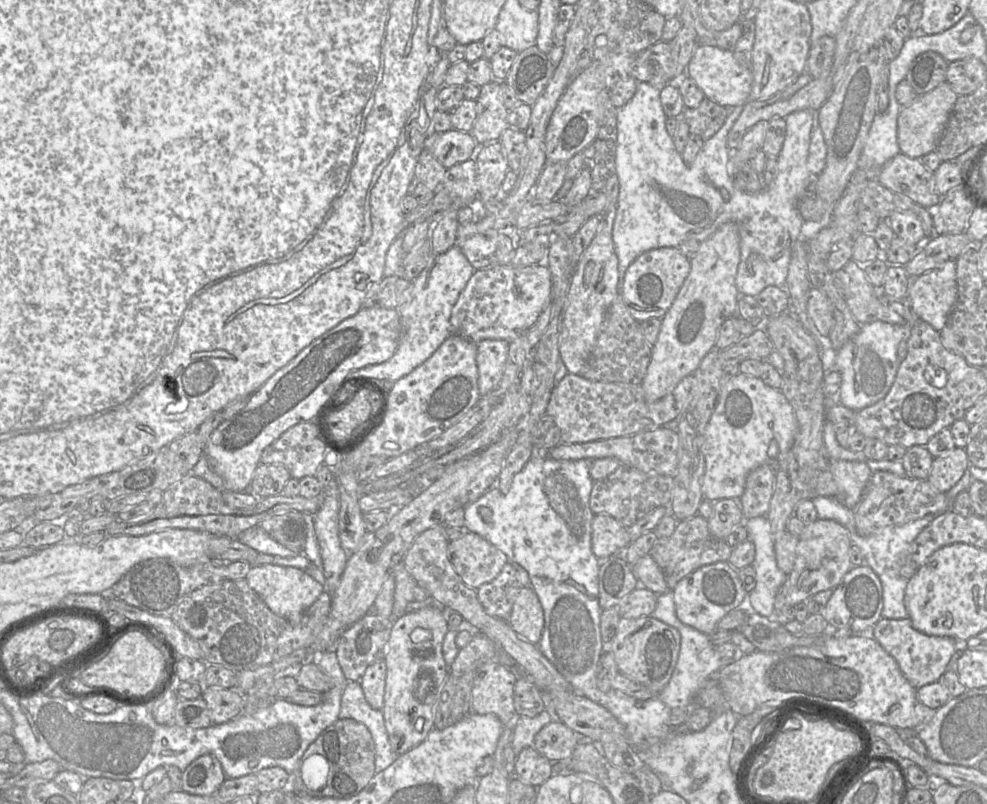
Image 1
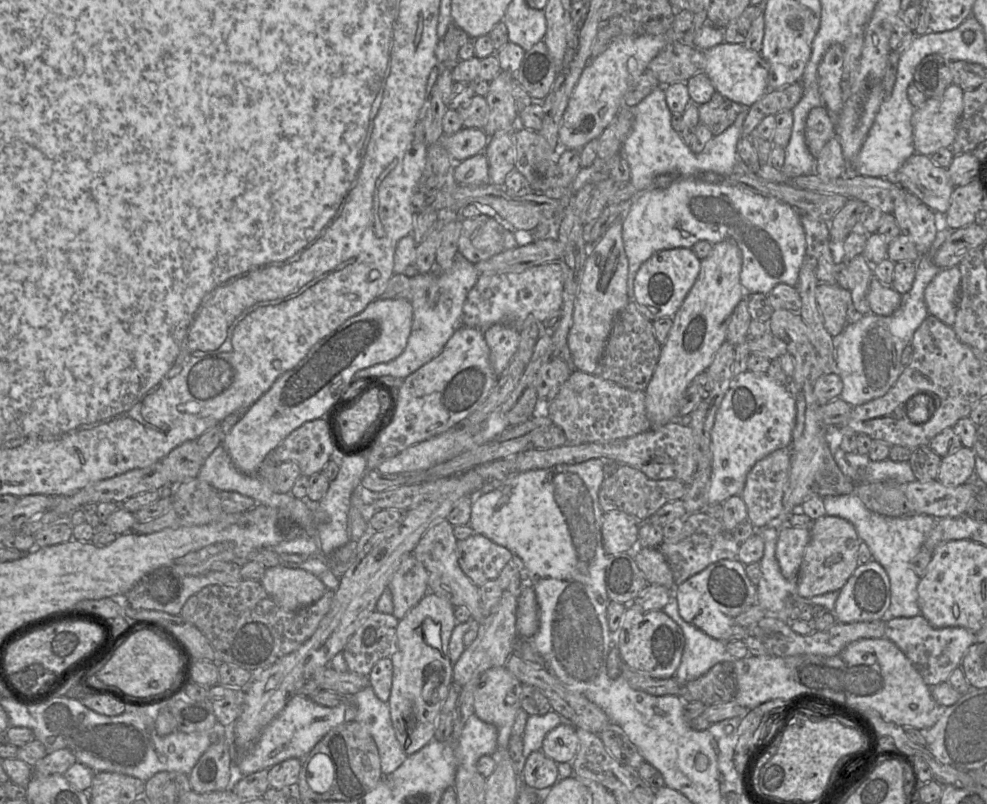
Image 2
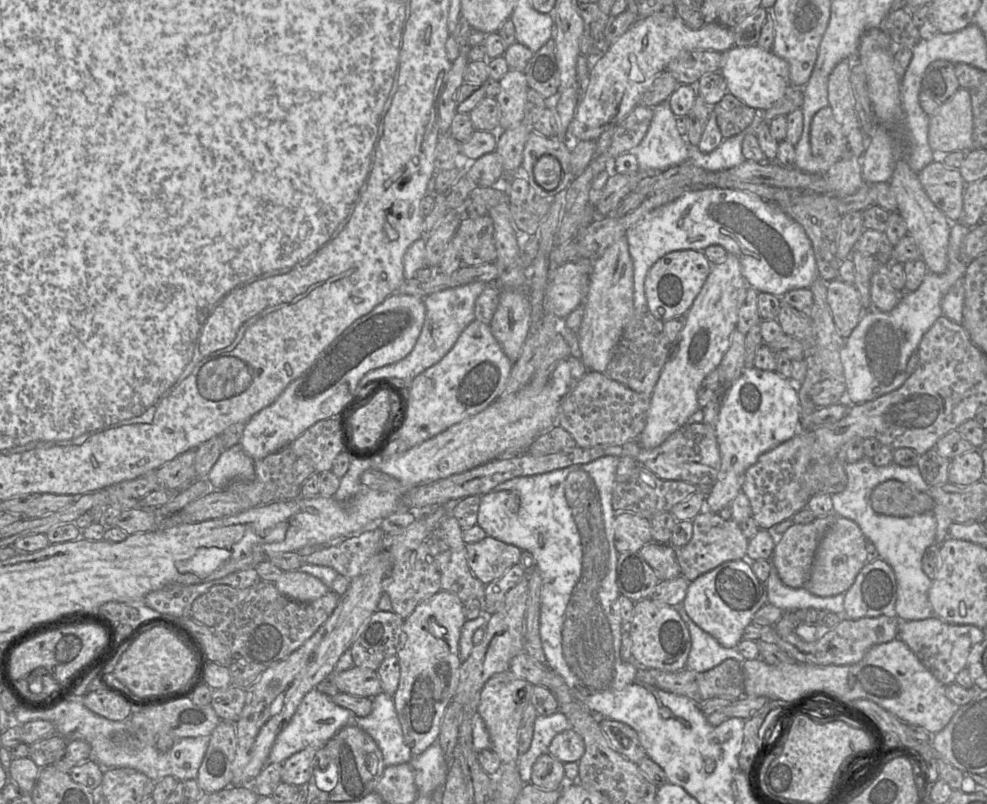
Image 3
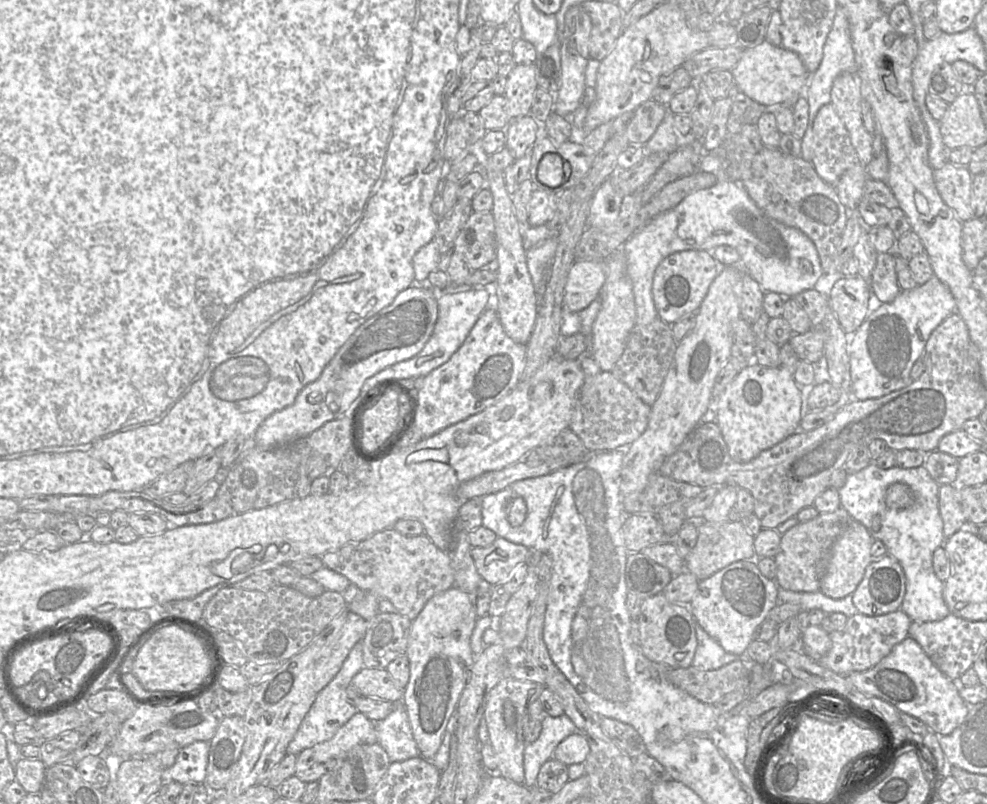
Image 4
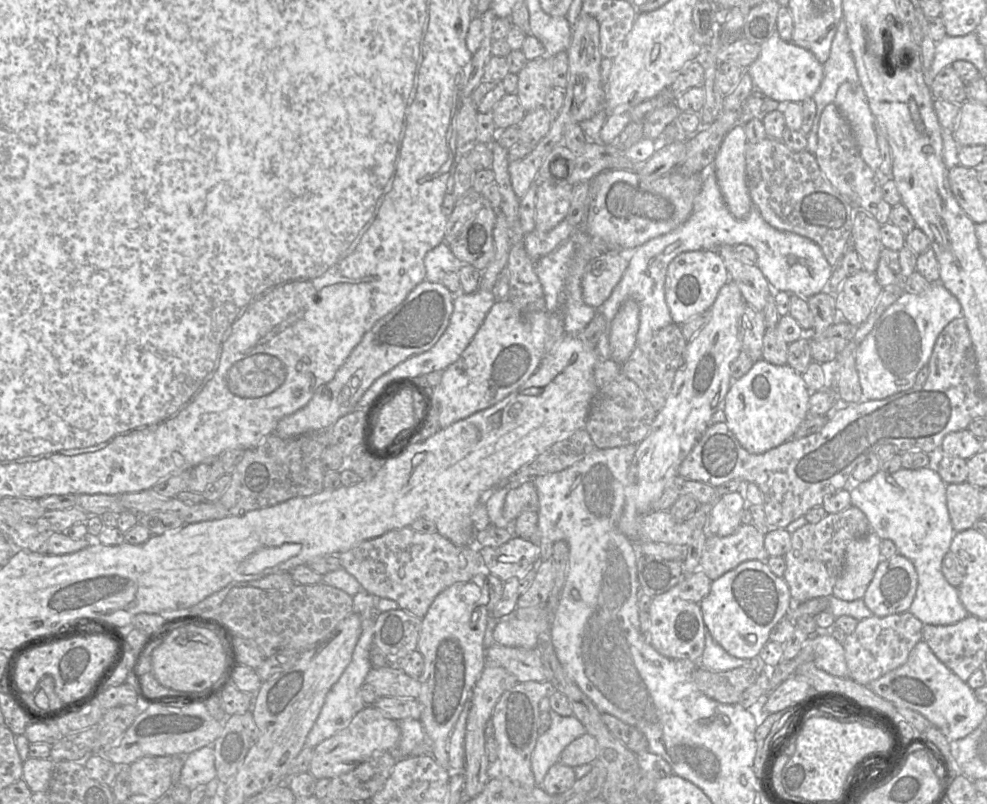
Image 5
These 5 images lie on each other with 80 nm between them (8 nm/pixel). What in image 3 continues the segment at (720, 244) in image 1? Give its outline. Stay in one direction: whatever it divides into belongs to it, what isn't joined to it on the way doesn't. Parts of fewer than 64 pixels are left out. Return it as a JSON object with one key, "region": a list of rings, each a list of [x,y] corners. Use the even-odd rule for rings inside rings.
{"region":[[[728,253],[724,262],[713,264],[702,289],[686,313],[686,324],[672,343],[671,354],[650,396],[647,423],[638,437],[647,449],[662,444],[673,432],[687,424],[699,409],[698,393],[702,381],[715,370],[731,343],[738,312],[745,299],[748,284],[742,274],[739,258]]]}

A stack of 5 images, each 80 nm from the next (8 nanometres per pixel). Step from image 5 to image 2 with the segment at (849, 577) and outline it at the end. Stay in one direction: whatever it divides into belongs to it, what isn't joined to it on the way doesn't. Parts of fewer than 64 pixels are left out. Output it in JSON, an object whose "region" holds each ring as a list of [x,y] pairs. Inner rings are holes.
{"region":[[[825,515],[814,520],[810,528],[810,541],[805,548],[796,577],[799,596],[810,598],[832,591],[839,591],[859,566],[857,551],[863,543],[855,527],[847,520]]]}

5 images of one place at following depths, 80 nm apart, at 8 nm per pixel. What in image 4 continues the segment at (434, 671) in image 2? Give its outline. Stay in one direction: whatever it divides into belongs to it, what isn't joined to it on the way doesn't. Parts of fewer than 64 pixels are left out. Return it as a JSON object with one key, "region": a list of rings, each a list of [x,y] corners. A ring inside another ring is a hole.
{"region":[[[453,586],[429,599],[418,616],[412,621],[405,653],[409,660],[410,676],[400,703],[408,715],[413,737],[421,757],[427,760],[432,760],[437,753],[448,722],[456,712],[458,701],[470,676],[475,661],[470,640],[477,619],[470,595]]]}

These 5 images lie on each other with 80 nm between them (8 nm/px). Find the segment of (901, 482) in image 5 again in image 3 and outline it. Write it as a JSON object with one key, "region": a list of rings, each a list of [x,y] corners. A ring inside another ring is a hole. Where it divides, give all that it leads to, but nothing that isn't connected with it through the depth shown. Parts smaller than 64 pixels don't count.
{"region":[[[862,458],[855,463],[843,462],[847,476],[844,491],[831,495],[833,513],[854,521],[861,529],[867,541],[870,541],[879,554],[894,571],[897,583],[895,616],[900,621],[923,620],[934,617],[928,600],[928,590],[932,580],[922,569],[922,556],[925,550],[936,543],[937,523],[933,513],[924,513],[910,517],[894,517],[877,514],[870,503],[870,494],[874,487],[887,480],[897,480],[911,488],[924,492],[929,485],[924,481],[917,466],[904,467],[895,463],[876,466],[869,458]]]}

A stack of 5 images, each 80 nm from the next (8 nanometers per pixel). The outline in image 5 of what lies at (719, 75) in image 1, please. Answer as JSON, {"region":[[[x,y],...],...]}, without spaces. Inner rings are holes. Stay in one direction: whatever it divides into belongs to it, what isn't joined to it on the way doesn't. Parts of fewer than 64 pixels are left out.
{"region":[[[777,32],[760,45],[757,59],[745,68],[752,79],[755,91],[779,102],[803,102],[812,98],[823,77],[823,64],[808,50],[792,42],[783,41]]]}

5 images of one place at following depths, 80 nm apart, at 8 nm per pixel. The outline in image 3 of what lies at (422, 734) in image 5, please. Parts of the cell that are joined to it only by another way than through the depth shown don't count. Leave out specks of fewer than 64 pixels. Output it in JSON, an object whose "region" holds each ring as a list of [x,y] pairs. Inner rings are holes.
{"region":[[[381,692],[372,698],[372,711],[368,716],[352,716],[348,724],[357,725],[372,737],[382,752],[386,767],[409,763],[414,757],[404,740],[393,697],[390,697],[386,693]]]}

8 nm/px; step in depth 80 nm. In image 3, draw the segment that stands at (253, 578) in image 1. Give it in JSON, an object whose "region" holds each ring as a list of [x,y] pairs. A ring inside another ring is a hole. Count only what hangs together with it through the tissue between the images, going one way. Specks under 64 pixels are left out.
{"region":[[[283,571],[274,583],[283,595],[299,601],[311,602],[330,591],[320,579],[301,571]]]}

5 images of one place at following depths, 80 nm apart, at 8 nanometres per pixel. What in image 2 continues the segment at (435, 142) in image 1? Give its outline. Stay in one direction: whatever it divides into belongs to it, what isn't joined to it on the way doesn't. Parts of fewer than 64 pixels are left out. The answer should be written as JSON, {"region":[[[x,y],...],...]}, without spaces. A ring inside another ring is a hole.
{"region":[[[462,128],[452,135],[442,135],[439,142],[456,163],[483,152],[489,139],[482,129]]]}

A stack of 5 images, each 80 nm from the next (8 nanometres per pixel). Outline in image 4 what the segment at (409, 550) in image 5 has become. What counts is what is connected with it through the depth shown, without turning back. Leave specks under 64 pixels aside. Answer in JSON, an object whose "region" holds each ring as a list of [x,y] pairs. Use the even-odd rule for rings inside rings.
{"region":[[[394,528],[326,552],[321,559],[324,567],[344,575],[364,592],[388,599],[397,613],[411,621],[429,599],[455,584],[448,552],[439,549],[425,534],[405,536]]]}

